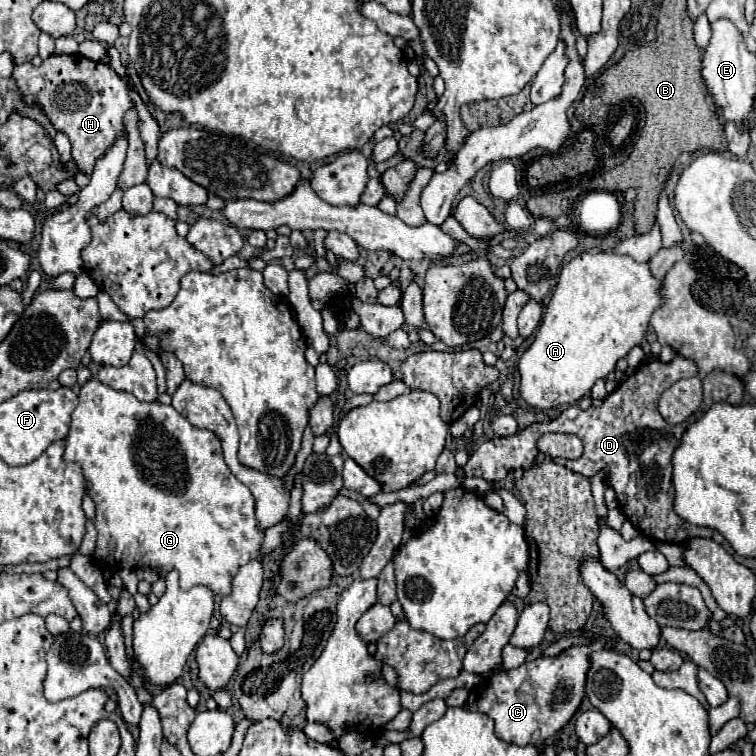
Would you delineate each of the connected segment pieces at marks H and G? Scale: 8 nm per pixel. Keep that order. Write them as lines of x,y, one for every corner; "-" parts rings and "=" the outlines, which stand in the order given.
51,55
49,59
45,59
41,63
41,67
33,67
31,63
21,63
13,69
11,75
17,83
17,89
23,97
25,103
37,103
43,113
47,115
47,119
51,121
51,125
55,127
55,131
65,133
71,141
71,157
77,165
77,169
85,175
93,173
93,161
97,161
97,157
101,157
101,153
105,153
105,149
109,149
109,145
113,145
113,141
117,141
117,137
121,137
121,133
125,133
127,137
127,127
125,127
125,113
135,107
127,85
123,83
123,79
115,73
115,69
109,63
95,63
83,55
=
97,377
89,379
81,391
79,391
79,405
75,407
73,415
71,415
71,429
67,433
67,447
65,447
65,461
79,461
83,465
83,473
85,473
85,481
87,481
87,493
89,497
95,501
95,529
97,529
97,543
95,543
95,551
93,551
93,559
99,567
103,569
155,569
159,571
159,575
167,575
169,571
177,569
181,575
181,587
183,589
191,589
195,585
205,585
209,587
215,595
229,595
231,593
231,579
235,577
235,573
239,571
241,565
245,565
247,561
259,557
259,547
263,541
263,531
257,529
257,521
255,521
255,501
251,491
239,483
235,479
235,475
229,471
229,467
223,461
223,451
221,451
221,443
215,437
215,433
207,431
207,429
195,429
191,427
191,423
181,417
181,413
177,413
171,405
163,405
159,401
153,403
143,403
139,401
135,395
125,393
125,391
115,391
109,385
101,383

